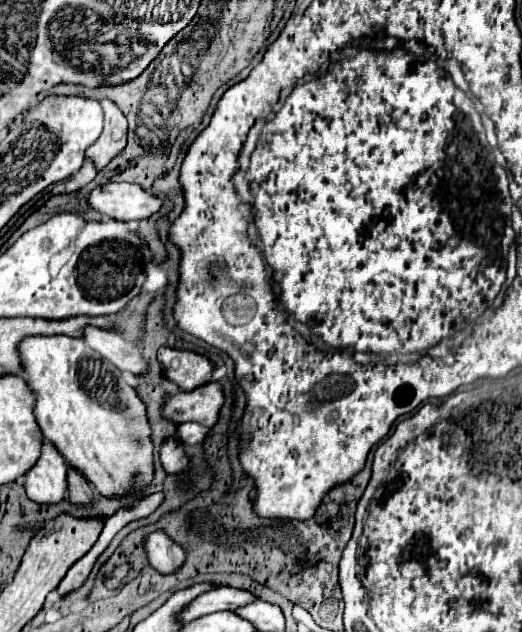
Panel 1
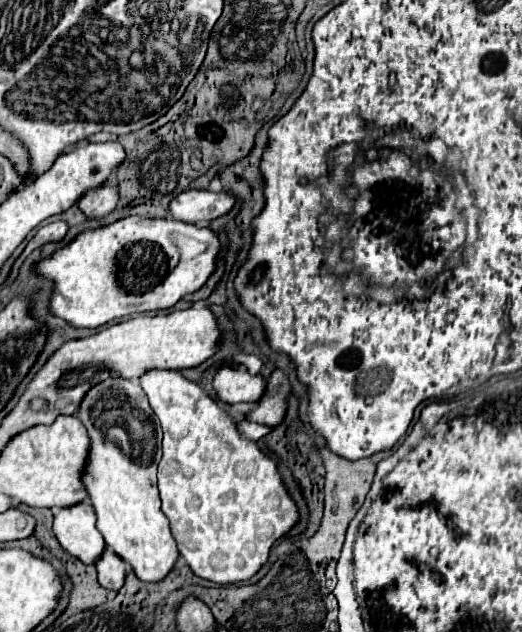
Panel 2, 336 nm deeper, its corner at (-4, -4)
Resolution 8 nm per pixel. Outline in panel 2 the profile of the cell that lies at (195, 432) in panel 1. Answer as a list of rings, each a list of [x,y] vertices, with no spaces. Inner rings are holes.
[[[244,420],[238,424],[238,430],[242,436],[250,438],[250,440],[260,440],[262,436],[270,434],[272,432],[272,426],[264,426],[264,424],[256,424],[256,422],[250,422],[250,420]]]

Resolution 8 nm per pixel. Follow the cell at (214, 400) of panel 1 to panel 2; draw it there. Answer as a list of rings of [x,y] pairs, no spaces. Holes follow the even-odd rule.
[[[274,370],[268,380],[268,390],[264,392],[264,398],[248,414],[248,420],[266,424],[266,426],[282,424],[286,410],[288,410],[290,392],[292,392],[292,386],[290,386],[290,380],[286,378],[286,374],[282,370]]]

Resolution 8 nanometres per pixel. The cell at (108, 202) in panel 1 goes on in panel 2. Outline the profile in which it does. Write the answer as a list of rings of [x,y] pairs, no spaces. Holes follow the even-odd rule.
[[[186,190],[170,204],[170,220],[208,226],[212,220],[228,214],[234,208],[234,196],[228,192]]]

